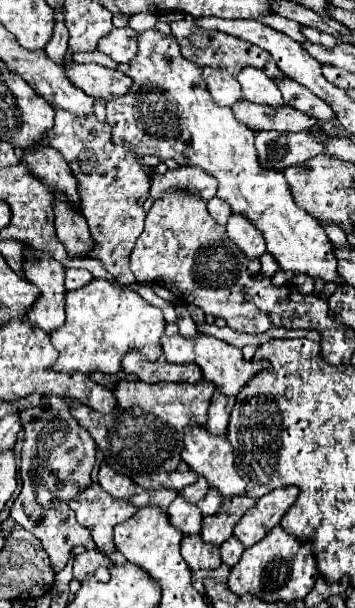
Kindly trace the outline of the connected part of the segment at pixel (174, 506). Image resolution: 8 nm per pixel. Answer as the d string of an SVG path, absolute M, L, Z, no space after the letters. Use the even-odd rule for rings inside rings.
M177 496L167 508L169 522L183 532L183 536L195 536L201 530L201 512L195 504L185 504L181 496Z

